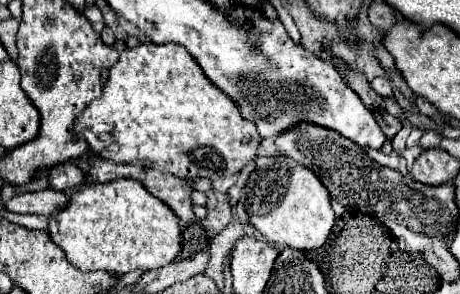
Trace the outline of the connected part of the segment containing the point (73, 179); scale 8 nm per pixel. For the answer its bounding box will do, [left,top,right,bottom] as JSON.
[48,162,84,192]

